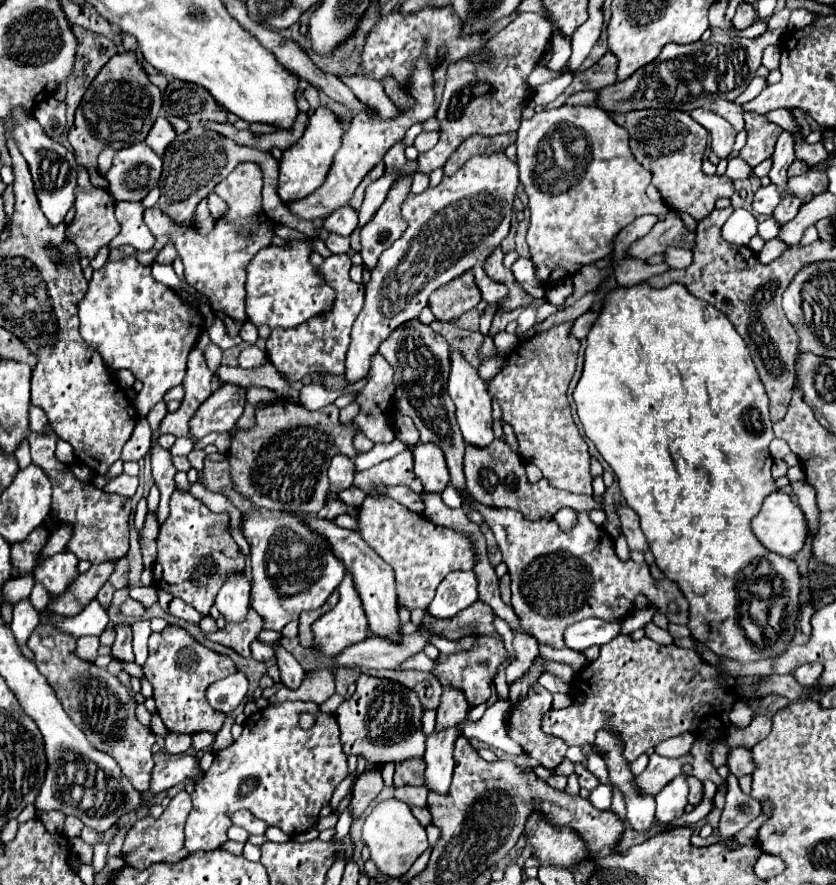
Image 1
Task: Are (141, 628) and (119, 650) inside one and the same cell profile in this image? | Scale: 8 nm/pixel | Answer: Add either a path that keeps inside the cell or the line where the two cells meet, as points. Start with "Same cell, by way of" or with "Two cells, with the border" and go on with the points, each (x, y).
Two cells, with the border (131, 626), (130, 630), (132, 631), (133, 649), (135, 654), (134, 662)

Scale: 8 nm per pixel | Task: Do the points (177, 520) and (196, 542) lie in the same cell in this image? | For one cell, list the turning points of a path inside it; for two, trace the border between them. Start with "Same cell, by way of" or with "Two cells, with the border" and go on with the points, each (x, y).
Same cell, by way of (186, 531)

